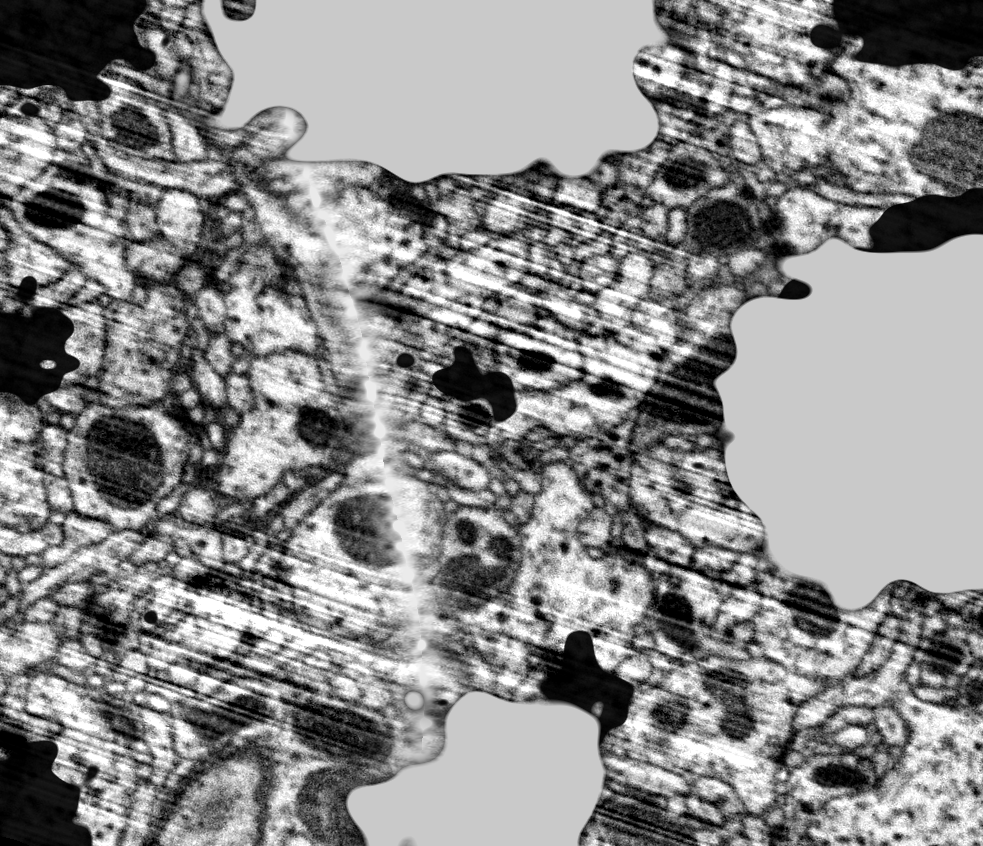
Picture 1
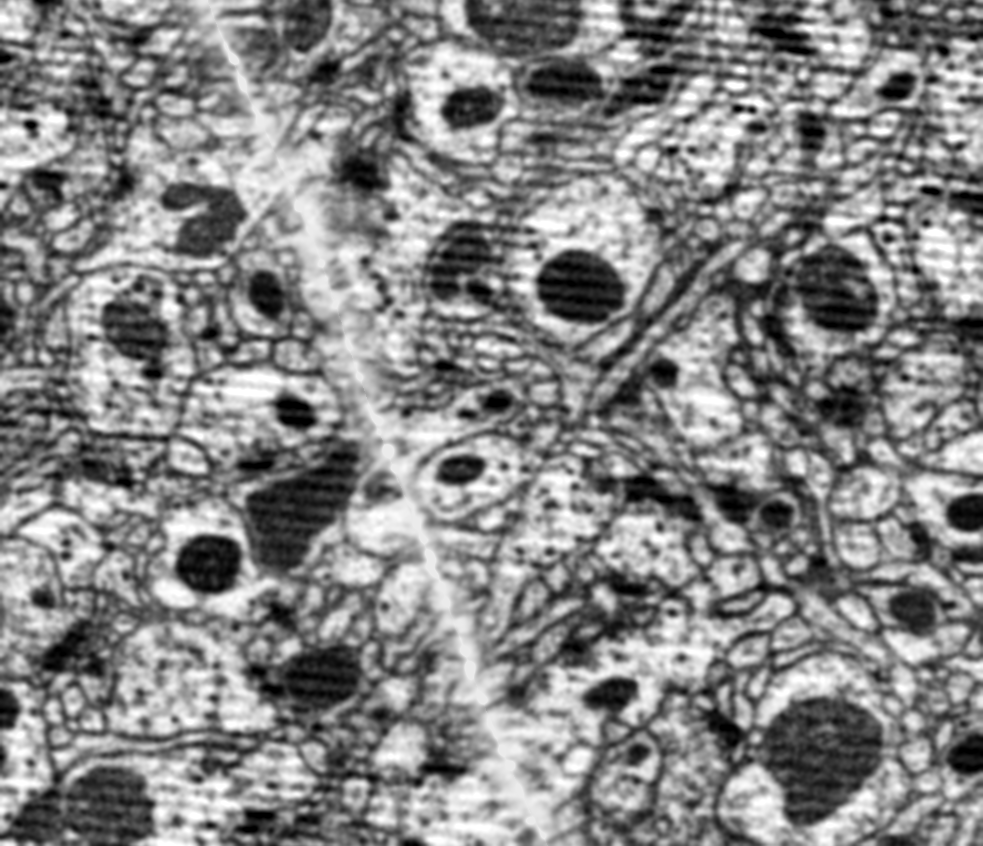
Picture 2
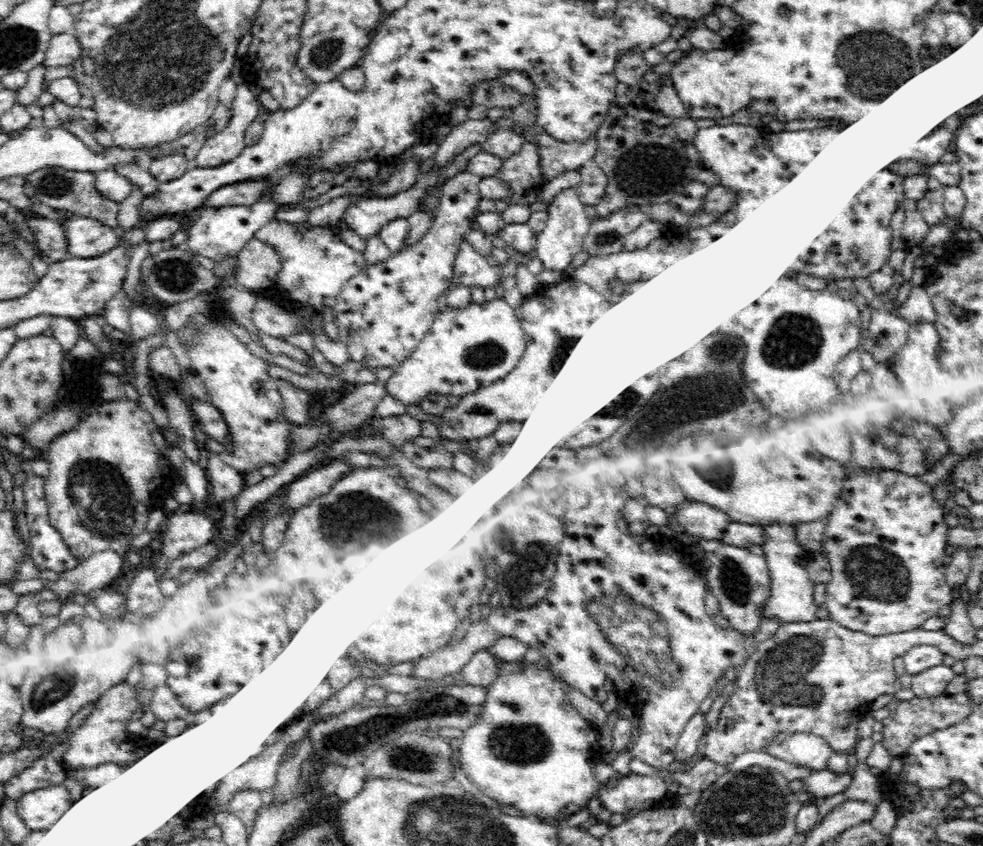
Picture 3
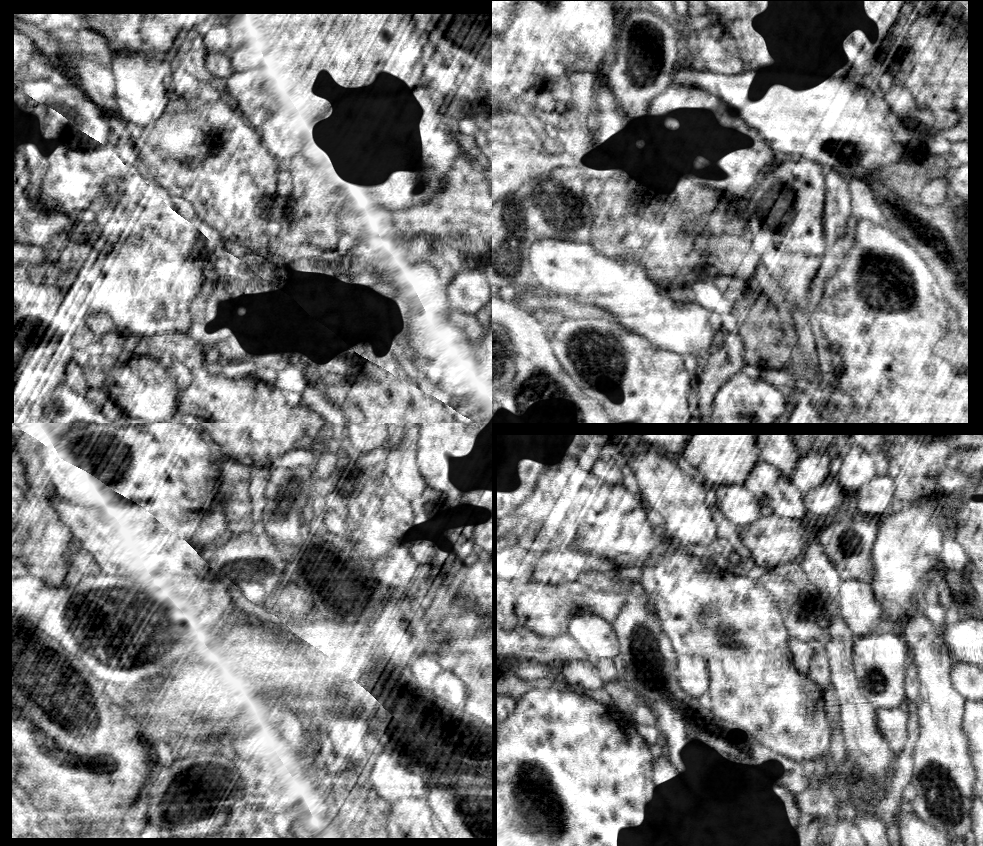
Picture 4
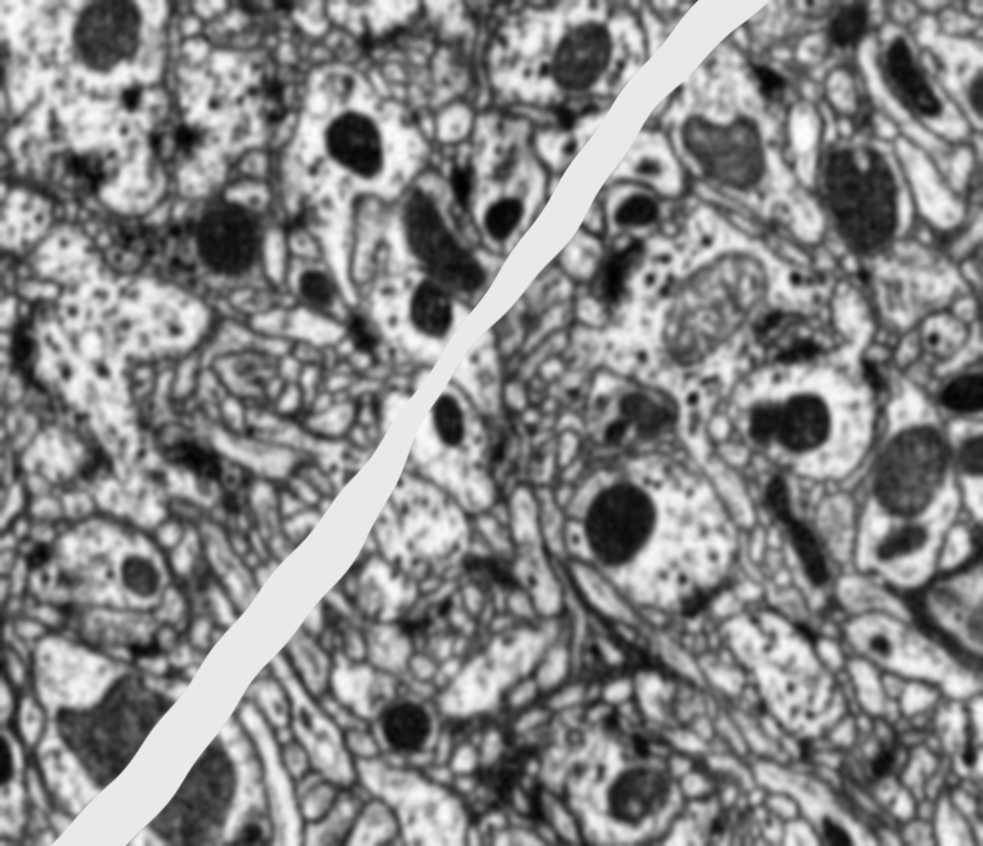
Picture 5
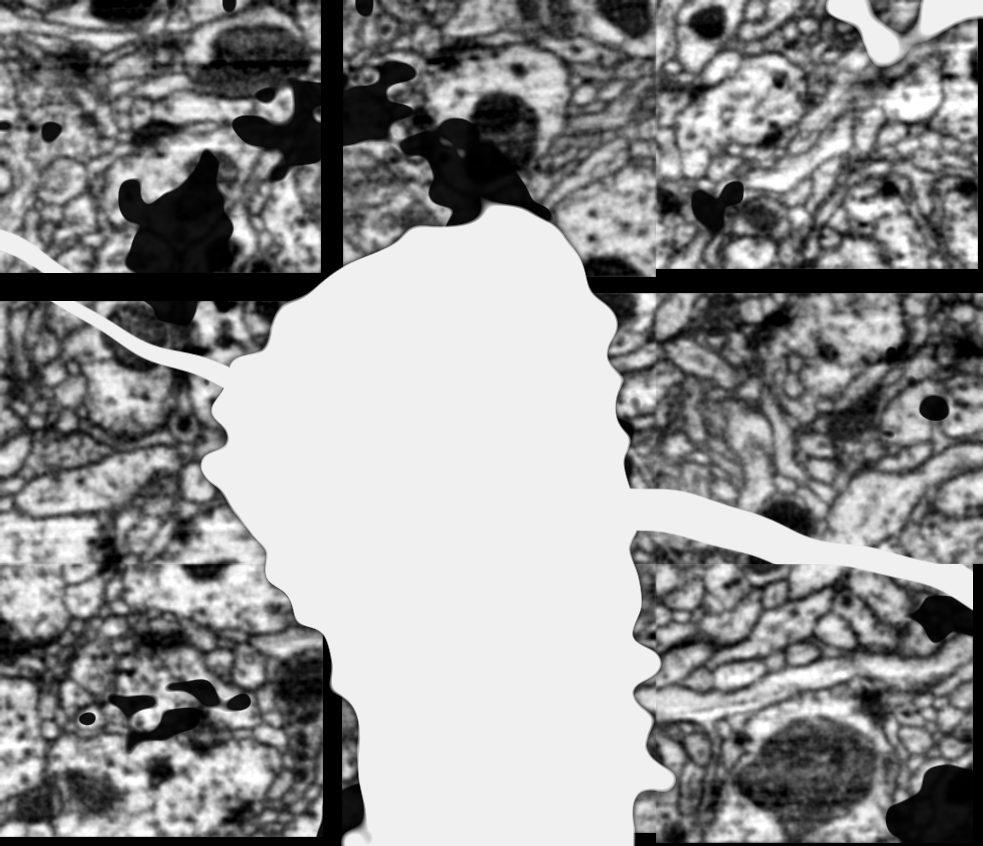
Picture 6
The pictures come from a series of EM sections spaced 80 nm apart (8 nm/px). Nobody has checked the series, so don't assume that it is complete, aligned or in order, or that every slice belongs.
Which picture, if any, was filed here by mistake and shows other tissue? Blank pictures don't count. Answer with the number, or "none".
4

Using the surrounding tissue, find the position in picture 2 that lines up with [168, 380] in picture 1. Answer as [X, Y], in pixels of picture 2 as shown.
[815, 378]

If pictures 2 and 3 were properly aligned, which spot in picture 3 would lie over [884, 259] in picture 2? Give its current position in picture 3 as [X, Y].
[54, 531]

